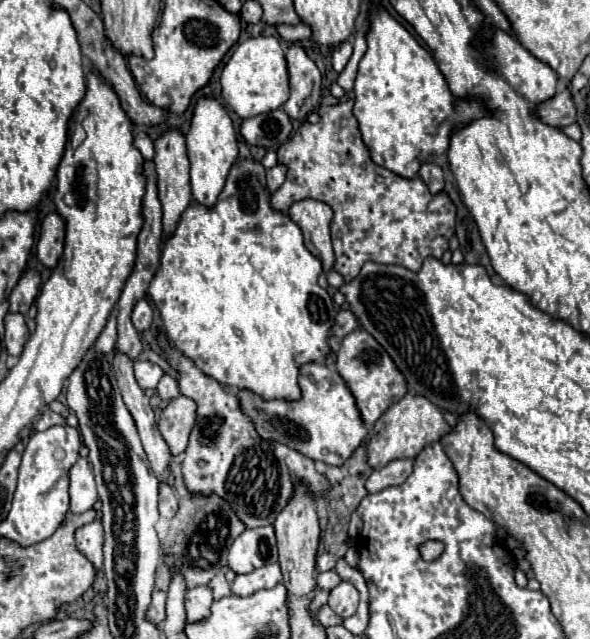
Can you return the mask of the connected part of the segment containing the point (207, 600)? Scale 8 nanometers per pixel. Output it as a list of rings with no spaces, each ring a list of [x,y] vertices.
[[[207,585],[193,587],[185,593],[185,611],[187,611],[187,621],[201,621],[209,617],[209,609],[213,603],[213,593]]]

